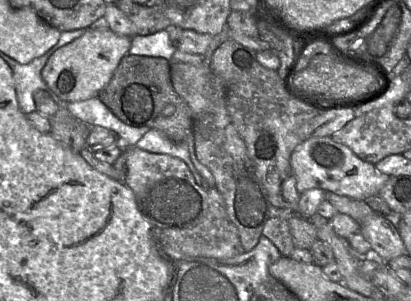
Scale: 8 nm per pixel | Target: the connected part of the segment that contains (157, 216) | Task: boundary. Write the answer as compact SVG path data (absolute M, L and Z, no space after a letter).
M136 146L122 148L127 154L128 166L124 183L132 189L139 209L154 228L188 228L202 220L208 207L207 191L196 182L184 161Z

